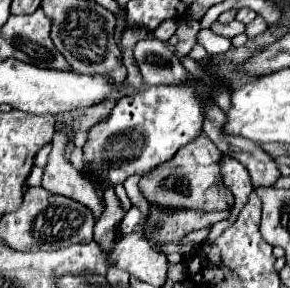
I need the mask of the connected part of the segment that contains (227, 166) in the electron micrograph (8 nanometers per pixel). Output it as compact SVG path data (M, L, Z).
M225 158L221 162L221 172L223 172L223 182L231 188L233 196L235 196L235 206L231 208L230 215L227 220L223 220L214 224L211 228L206 240L218 238L227 228L229 228L237 220L241 208L247 204L247 198L253 190L251 184L251 176L247 172L247 168L233 158Z

